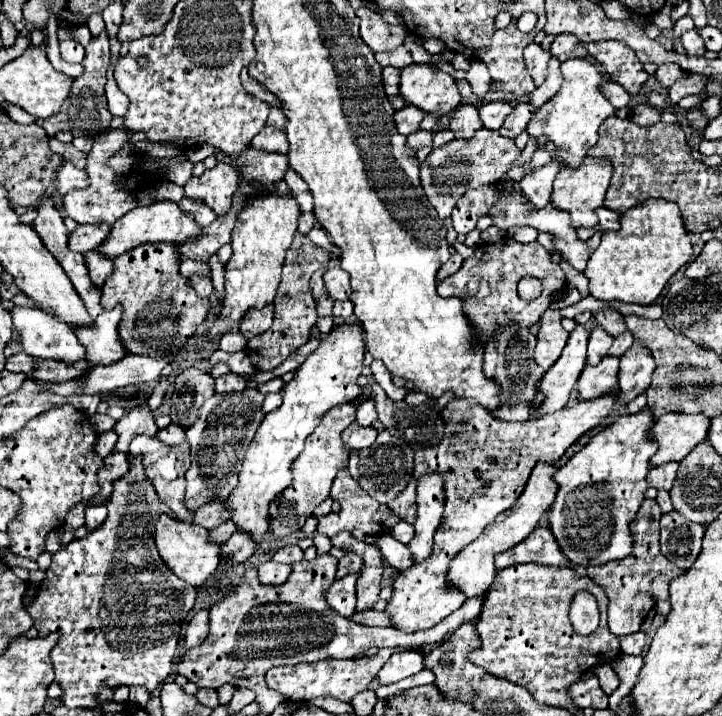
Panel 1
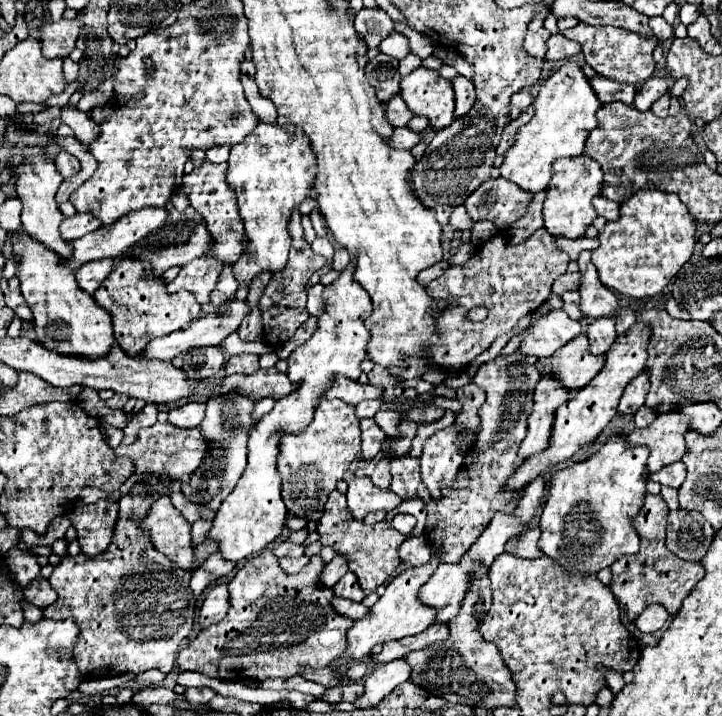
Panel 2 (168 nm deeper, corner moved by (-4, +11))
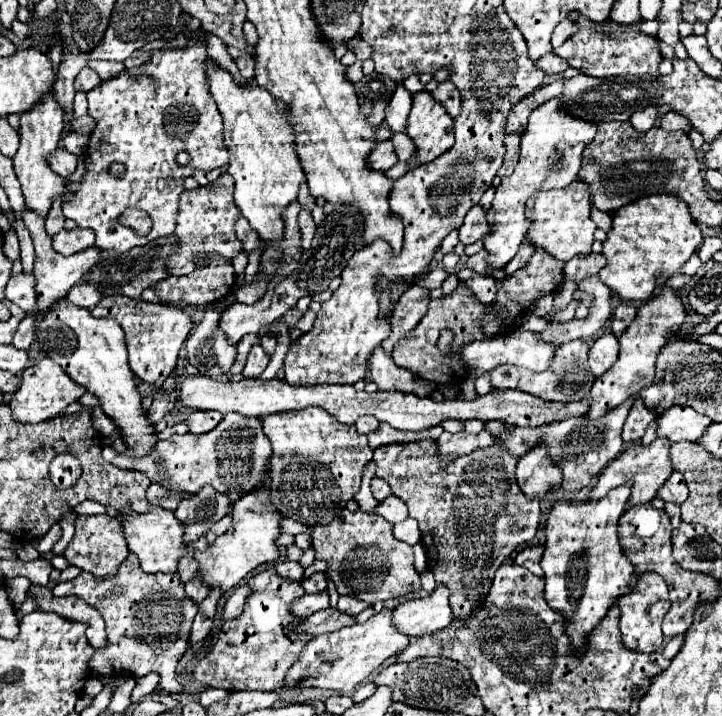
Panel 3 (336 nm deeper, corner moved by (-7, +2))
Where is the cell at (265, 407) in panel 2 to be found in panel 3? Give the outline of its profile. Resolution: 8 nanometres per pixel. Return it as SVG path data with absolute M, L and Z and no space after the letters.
M226 414L224 420L206 434L184 434L160 440L150 456L130 458L118 454L112 464L126 470L143 472L152 483L160 483L171 490L186 490L190 494L200 492L206 484L214 486L220 494L226 494L230 502L236 502L244 494L260 488L268 480L272 446L262 432L260 418L244 418L242 414Z

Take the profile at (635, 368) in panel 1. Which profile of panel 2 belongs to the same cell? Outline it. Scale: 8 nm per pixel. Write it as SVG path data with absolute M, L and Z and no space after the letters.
M643 369L625 387L625 393L623 393L621 403L619 403L619 413L635 413L645 403L645 395L649 391L649 385L651 385L649 369Z

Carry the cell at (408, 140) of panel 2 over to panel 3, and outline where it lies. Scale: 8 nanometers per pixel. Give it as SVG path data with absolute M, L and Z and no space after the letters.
M386 140L386 142L376 144L376 146L370 150L366 162L368 162L368 166L370 166L372 170L388 170L388 168L392 168L392 166L398 162L398 158L396 158L396 154L394 154L392 140Z

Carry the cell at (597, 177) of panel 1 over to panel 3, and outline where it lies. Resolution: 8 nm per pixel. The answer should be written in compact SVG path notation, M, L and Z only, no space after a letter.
M576 180L564 190L546 190L536 194L526 206L526 218L532 222L526 238L534 248L542 248L546 254L560 262L568 262L574 256L588 256L592 252L596 224L590 220L590 194L584 182Z

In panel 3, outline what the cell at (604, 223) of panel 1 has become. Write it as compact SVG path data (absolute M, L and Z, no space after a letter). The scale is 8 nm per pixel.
M592 208L590 218L592 218L592 220L596 222L596 226L598 226L600 230L604 230L604 232L608 232L608 230L610 230L610 226L612 226L612 216L610 216L608 212L600 212L600 210Z

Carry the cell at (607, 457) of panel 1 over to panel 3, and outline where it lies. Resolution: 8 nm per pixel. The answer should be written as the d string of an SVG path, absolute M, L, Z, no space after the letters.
M632 486L610 490L598 502L558 502L546 522L546 550L542 570L546 578L546 600L564 618L564 630L574 654L582 654L586 638L606 618L620 596L634 590L638 574L618 542L618 520L624 512Z

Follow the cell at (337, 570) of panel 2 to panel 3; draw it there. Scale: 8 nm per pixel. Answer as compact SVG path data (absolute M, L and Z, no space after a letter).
M304 594L302 598L294 600L290 606L290 614L294 618L308 618L310 614L328 608L328 594Z

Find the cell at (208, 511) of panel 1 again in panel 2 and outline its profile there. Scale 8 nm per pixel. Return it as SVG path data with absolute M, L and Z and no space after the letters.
M199 519L199 521L195 521L193 523L193 533L191 533L193 545L199 545L201 541L205 541L205 537L207 537L207 533L209 533L211 527L213 527L211 519Z

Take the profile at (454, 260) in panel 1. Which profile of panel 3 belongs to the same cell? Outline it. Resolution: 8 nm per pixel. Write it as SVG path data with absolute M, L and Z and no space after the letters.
M414 284L400 296L392 314L392 334L382 342L384 350L392 352L396 340L402 338L404 332L410 332L424 318L428 310L428 302L430 302L430 290L418 284Z

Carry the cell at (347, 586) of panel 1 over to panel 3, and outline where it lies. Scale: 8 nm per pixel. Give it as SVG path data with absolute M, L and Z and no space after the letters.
M340 596L340 600L338 600L338 610L344 612L344 614L350 614L350 616L356 616L356 614L360 614L366 608L370 608L370 604L368 602L360 602L356 598Z

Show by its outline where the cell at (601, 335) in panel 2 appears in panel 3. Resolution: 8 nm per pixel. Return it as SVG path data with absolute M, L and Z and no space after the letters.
M614 334L600 336L592 344L590 358L588 358L588 364L590 364L590 370L592 370L594 378L600 378L606 370L610 370L612 364L616 362L616 358L618 358L618 342L616 342L616 336Z

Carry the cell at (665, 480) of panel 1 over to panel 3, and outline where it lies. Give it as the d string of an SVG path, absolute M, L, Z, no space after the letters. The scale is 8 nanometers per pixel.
M672 472L672 476L660 486L658 498L662 498L664 502L682 504L688 498L688 486L684 482L684 476L680 472Z

